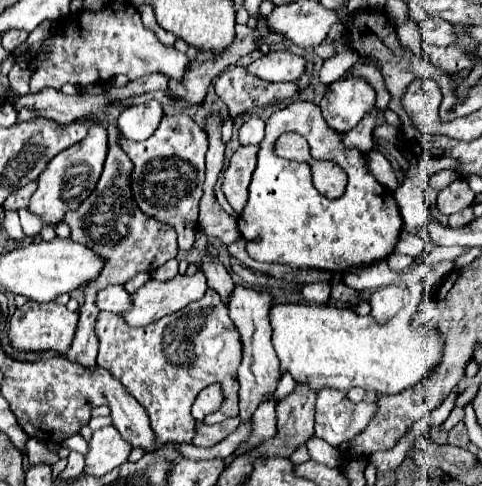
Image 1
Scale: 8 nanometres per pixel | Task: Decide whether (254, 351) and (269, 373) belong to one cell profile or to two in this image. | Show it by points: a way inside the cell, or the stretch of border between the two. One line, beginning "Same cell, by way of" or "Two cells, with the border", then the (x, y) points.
Same cell, by way of (266, 362)

